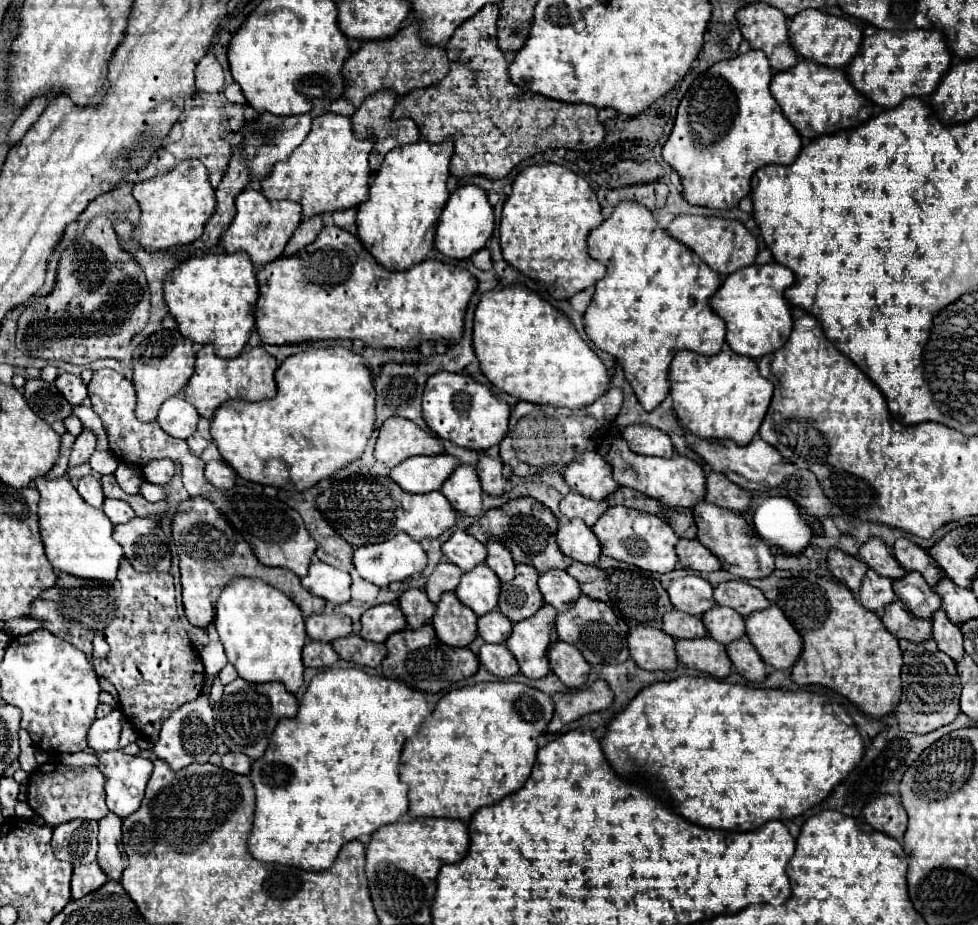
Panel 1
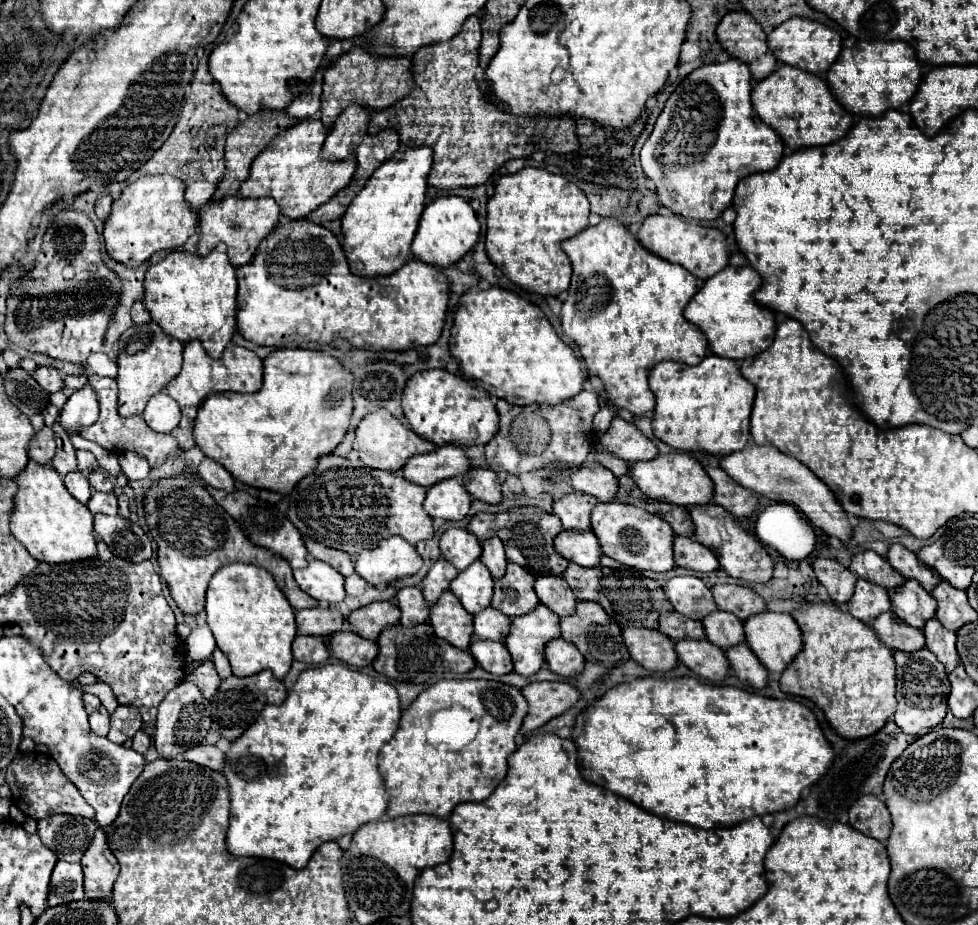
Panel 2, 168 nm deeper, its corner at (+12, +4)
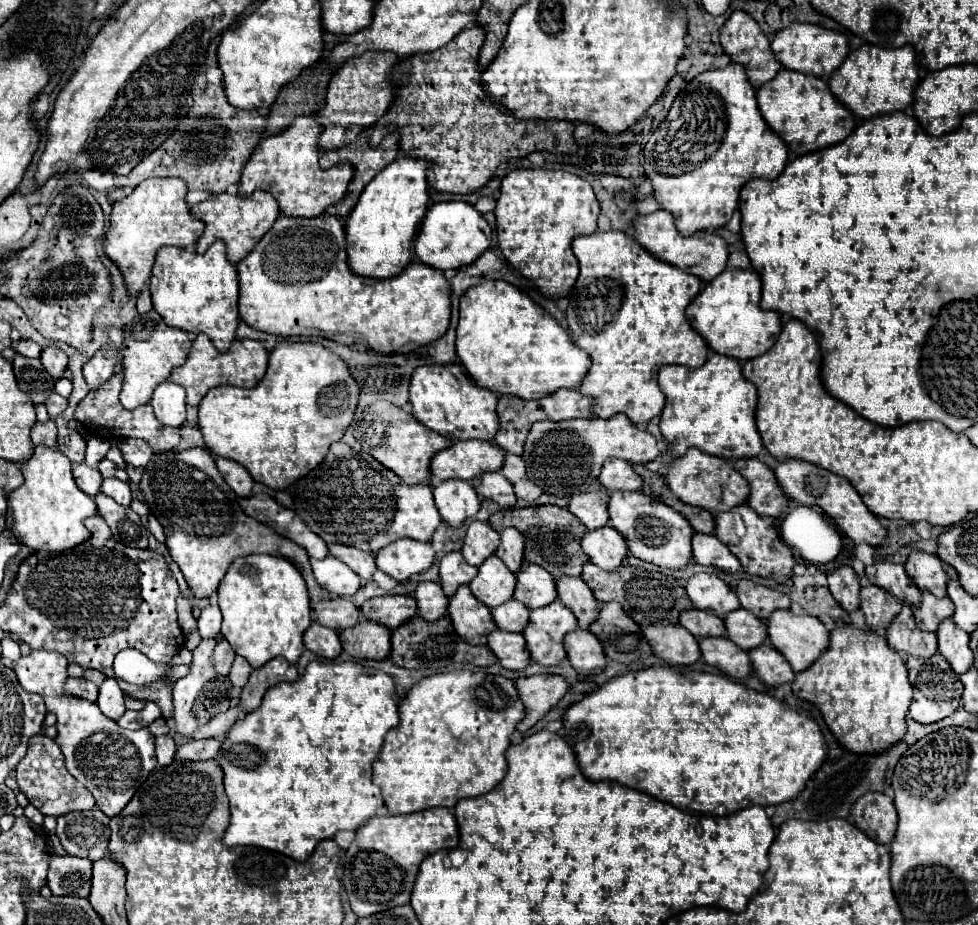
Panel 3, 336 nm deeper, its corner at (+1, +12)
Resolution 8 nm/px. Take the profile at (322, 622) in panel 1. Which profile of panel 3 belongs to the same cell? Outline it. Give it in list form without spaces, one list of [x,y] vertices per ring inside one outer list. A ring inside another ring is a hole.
[[[347,598],[325,600],[313,606],[313,618],[333,630],[345,630],[359,622],[359,608]]]

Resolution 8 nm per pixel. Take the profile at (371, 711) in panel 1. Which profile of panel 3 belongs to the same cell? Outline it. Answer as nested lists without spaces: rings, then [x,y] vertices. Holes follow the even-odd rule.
[[[319,660],[311,662],[299,680],[281,682],[281,684],[273,686],[269,692],[265,692],[261,706],[255,708],[253,712],[245,714],[243,720],[235,722],[227,734],[227,740],[221,744],[221,754],[219,754],[217,764],[221,766],[223,776],[225,776],[225,794],[229,798],[229,812],[231,812],[229,826],[223,836],[223,844],[259,846],[259,848],[281,852],[295,860],[307,860],[321,840],[333,838],[333,834],[337,830],[357,830],[361,824],[365,824],[369,818],[373,818],[375,810],[383,806],[383,796],[381,796],[381,790],[371,782],[371,764],[381,750],[383,736],[399,724],[399,712],[397,712],[397,702],[395,702],[393,694],[395,694],[393,680],[389,674],[385,674],[381,670],[365,668],[357,662],[319,662]]]

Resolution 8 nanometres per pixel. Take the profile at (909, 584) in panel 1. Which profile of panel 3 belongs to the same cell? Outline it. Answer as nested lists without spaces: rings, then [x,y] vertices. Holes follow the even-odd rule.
[[[923,592],[921,606],[913,608],[915,622],[925,632],[937,632],[937,626],[945,618],[951,618],[953,612],[955,612],[955,606],[951,604],[949,598],[935,598],[929,592]]]

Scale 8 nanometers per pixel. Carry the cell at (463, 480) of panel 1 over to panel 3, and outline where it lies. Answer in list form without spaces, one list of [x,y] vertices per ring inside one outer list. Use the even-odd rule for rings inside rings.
[[[445,480],[433,488],[435,506],[441,520],[451,528],[459,528],[467,518],[473,518],[479,510],[479,496],[469,482]]]

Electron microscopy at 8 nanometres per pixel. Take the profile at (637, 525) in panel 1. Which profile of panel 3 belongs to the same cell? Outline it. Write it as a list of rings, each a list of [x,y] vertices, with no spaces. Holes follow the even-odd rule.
[[[613,492],[609,500],[609,526],[615,528],[627,540],[629,552],[643,562],[651,562],[661,568],[683,570],[691,560],[691,524],[673,508],[657,502],[643,492]]]

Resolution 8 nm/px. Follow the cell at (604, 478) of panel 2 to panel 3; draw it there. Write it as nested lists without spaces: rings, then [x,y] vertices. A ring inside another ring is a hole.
[[[607,460],[601,468],[599,482],[609,490],[641,490],[641,476],[625,460]]]

